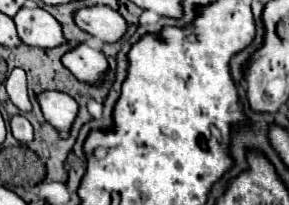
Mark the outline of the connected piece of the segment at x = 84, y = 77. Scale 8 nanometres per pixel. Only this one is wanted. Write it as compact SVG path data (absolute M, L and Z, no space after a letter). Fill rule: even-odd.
M86 42L76 44L62 56L62 64L82 82L98 84L102 74L106 72L108 64L100 50L90 48Z

